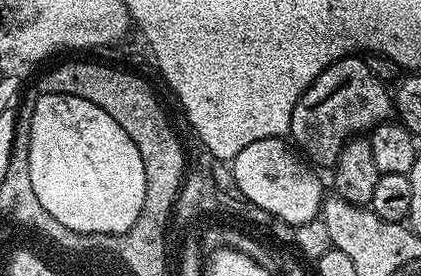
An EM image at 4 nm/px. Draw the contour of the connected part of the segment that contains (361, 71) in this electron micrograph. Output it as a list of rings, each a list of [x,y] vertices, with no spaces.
[[[365,57],[341,58],[316,76],[314,83],[302,93],[296,108],[292,108],[289,137],[311,163],[322,161],[333,164],[351,138],[383,125],[389,114],[391,117],[391,91],[387,83],[381,82],[372,68],[368,68]]]

